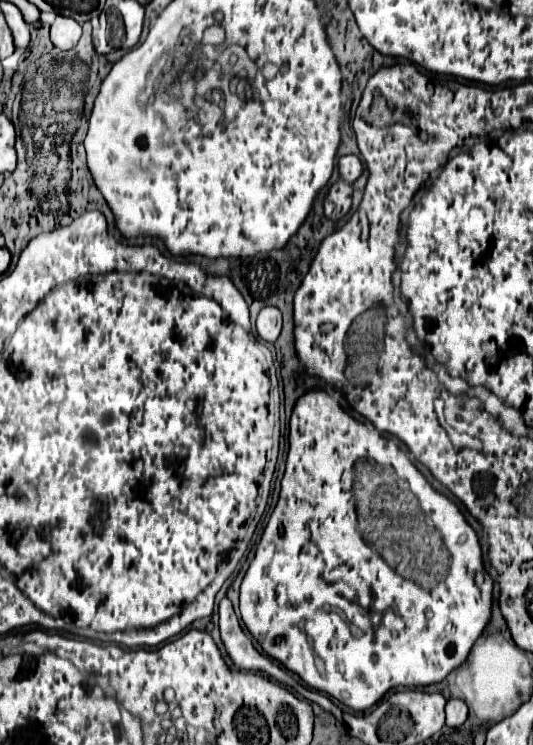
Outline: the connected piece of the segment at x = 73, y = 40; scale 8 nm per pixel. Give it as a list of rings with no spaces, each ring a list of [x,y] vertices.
[[[56,16],[54,24],[50,26],[50,40],[62,52],[72,50],[78,44],[80,36],[82,36],[82,26],[72,18]]]

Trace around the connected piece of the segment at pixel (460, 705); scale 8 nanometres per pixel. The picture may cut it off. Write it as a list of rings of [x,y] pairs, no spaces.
[[[448,700],[446,704],[446,726],[450,728],[458,728],[466,722],[468,718],[468,708],[464,704],[464,700]]]

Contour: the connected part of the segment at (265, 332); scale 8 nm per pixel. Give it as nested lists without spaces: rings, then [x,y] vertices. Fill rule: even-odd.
[[[266,306],[260,310],[258,318],[256,318],[256,330],[258,336],[266,342],[276,342],[276,338],[280,336],[282,330],[282,314],[278,308],[274,306]]]

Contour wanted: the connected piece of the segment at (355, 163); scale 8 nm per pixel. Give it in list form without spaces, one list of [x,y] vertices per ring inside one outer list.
[[[342,156],[340,160],[338,160],[338,170],[340,170],[340,176],[342,176],[342,180],[346,180],[346,182],[356,182],[358,178],[360,178],[360,174],[362,174],[362,162],[360,162],[360,158],[358,156]]]

